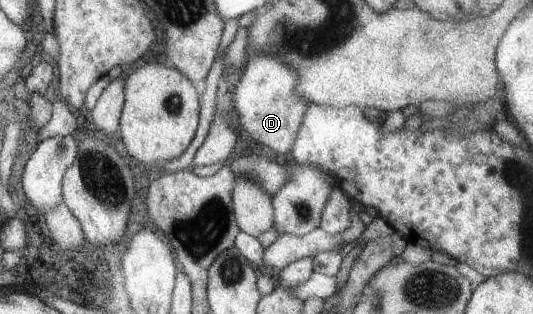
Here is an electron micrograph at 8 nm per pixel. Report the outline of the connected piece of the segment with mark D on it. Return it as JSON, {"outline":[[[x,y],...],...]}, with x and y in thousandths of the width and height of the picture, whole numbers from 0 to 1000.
{"outline":[[[477,159],[467,166],[458,207],[458,229],[433,299],[447,389],[477,452],[522,490],[535,490],[548,471],[567,369],[578,344],[578,331],[552,287],[559,242],[522,185]]]}

